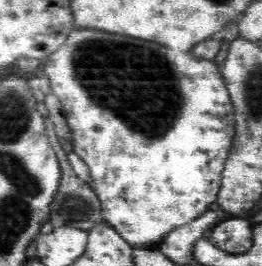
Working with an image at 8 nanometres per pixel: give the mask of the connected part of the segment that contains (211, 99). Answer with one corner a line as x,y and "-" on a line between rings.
74,29
67,41
60,48
41,62
41,72
51,82
51,89
62,104
62,113
67,121
72,136
73,152
87,164
90,170
89,185
96,192
102,208
104,222
112,226
125,239
131,248
154,247
159,240
178,226
185,226
195,218
207,213
209,206
216,201
222,188
222,174
224,165
234,145
235,111
222,72
215,62
199,60
201,66
197,68
197,76
185,76
177,72
173,60
167,56
169,48
161,44
151,44
141,38
127,38
117,34
97,34
88,29

